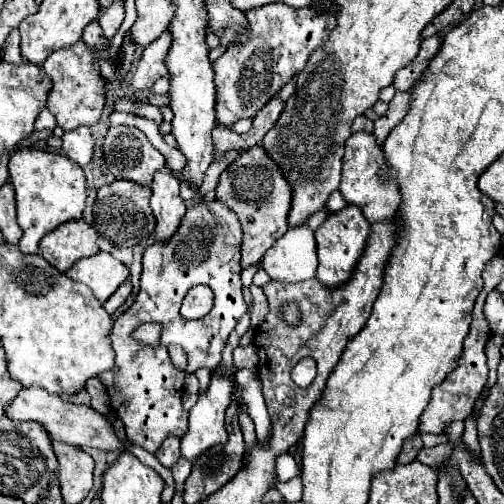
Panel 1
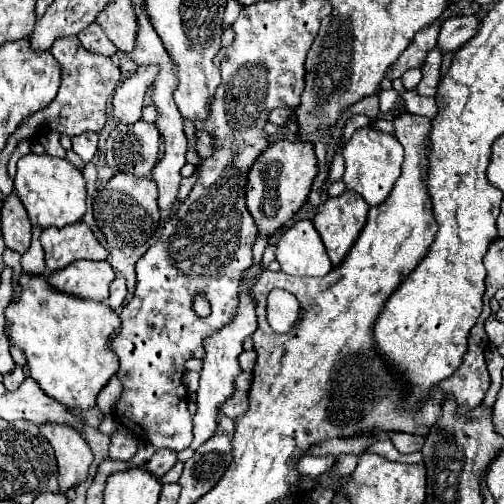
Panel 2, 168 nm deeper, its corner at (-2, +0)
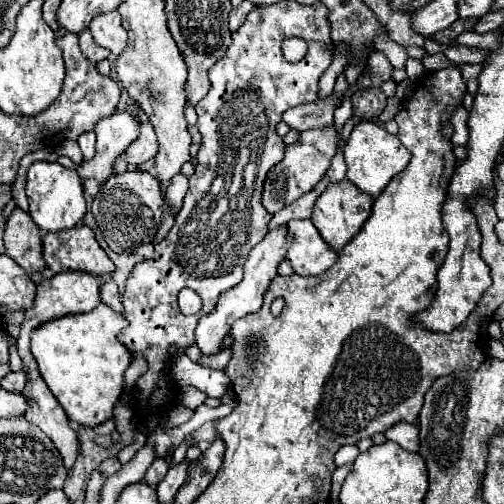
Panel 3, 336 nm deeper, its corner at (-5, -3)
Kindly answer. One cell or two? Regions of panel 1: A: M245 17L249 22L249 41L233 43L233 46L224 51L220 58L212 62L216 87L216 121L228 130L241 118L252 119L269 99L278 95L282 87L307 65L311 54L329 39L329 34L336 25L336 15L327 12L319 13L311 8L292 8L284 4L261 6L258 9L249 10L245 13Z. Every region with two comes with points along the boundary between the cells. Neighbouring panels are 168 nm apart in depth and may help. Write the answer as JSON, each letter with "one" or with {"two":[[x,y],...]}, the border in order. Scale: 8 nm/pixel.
{"A":"one"}

